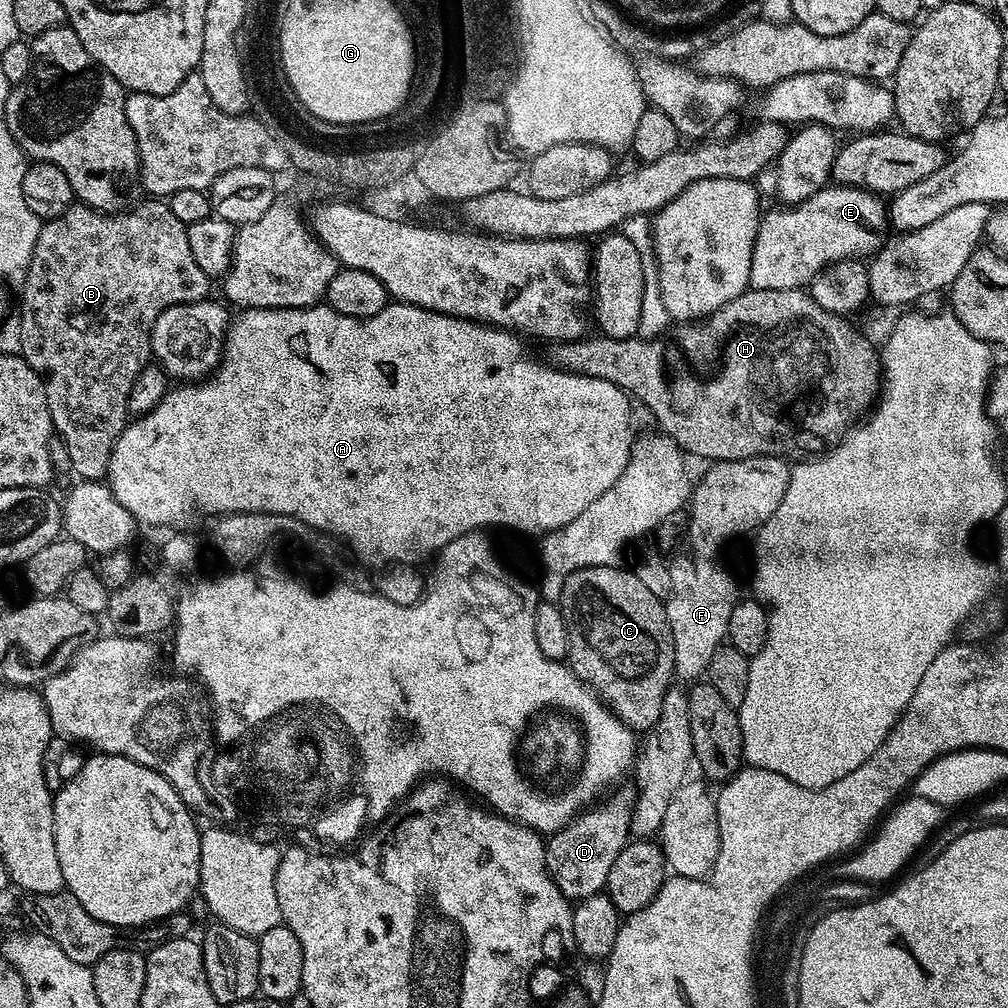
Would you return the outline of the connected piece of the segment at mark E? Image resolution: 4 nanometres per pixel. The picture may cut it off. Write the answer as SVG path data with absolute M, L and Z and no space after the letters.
M825 186L822 191L815 192L810 198L806 198L801 204L794 204L785 207L785 212L768 212L765 211L760 218L760 229L754 242L754 254L752 255L752 265L750 266L750 284L752 288L761 288L762 290L790 290L791 288L803 289L811 285L816 279L817 274L823 272L825 268L832 264L837 264L840 260L851 260L853 258L868 258L880 251L885 243L886 235L884 231L889 231L890 221L884 204L879 195L875 192L868 192L865 188L846 188L843 186Z

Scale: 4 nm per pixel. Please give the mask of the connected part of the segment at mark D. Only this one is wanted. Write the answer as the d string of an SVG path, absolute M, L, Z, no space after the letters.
M616 796L605 804L599 804L580 812L576 819L559 832L551 833L546 840L548 872L552 875L552 881L559 886L560 893L572 902L605 891L610 866L614 865L619 852L630 843L633 805L629 798Z

